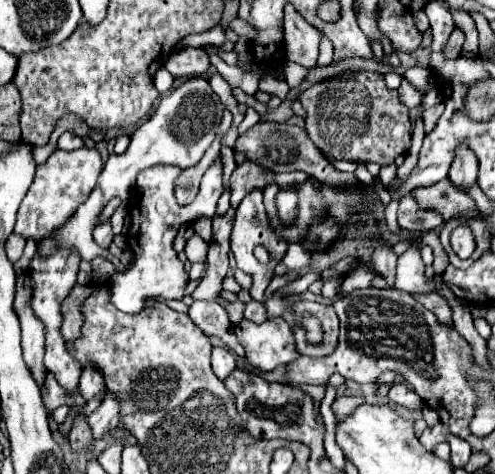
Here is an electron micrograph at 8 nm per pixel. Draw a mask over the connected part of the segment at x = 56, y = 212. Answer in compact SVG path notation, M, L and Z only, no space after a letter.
M82 147L78 151L56 149L46 163L38 165L34 181L20 203L14 233L40 241L50 231L58 229L58 225L62 225L62 221L66 221L66 217L70 217L70 213L74 213L74 209L82 201L86 201L88 193L96 185L100 171L102 171L102 159L96 147Z

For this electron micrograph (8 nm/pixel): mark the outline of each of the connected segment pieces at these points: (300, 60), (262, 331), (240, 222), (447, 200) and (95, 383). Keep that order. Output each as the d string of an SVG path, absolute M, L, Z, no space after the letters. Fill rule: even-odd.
M294 5L284 7L284 45L286 45L286 55L290 61L302 65L302 67L312 67L316 65L318 59L318 41L320 35L318 31L306 23L306 19L294 9Z
M282 317L268 319L260 325L242 319L234 327L234 333L246 351L246 359L262 371L274 371L278 365L302 357L290 325Z
M254 189L250 191L250 195L246 195L242 199L242 203L238 205L238 213L236 213L236 221L234 221L234 229L232 229L232 237L230 237L230 245L232 245L232 253L234 253L234 259L236 259L236 265L238 269L250 273L254 277L254 285L250 289L250 295L258 301L264 301L264 289L268 285L268 281L272 279L274 275L274 267L276 267L276 261L282 259L282 255L286 253L286 245L282 245L282 237L276 237L270 227L268 227L268 217L266 217L266 209L262 205L262 191L260 189ZM256 245L264 245L272 257L272 263L268 265L262 265L256 261L256 257L252 255L254 247Z
M448 179L430 187L416 187L412 193L414 197L418 197L418 201L422 201L422 205L438 209L442 217L446 217L446 221L454 215L478 215L474 199L468 193L454 189L454 185L450 185Z
M82 369L82 377L80 377L80 393L86 401L90 401L92 397L100 395L104 391L104 381L102 375L98 373L98 369Z

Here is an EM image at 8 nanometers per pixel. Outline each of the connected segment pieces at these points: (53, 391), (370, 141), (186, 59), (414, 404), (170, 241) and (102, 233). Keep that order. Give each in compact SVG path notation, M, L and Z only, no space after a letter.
M48 373L46 375L46 379L44 379L44 383L42 383L42 399L44 399L44 405L50 409L50 411L54 411L56 407L60 407L60 405L64 405L66 403L66 397L62 397L62 389L58 389L58 383L54 381L54 375L52 373Z
M344 71L342 75L324 79L314 83L308 91L298 95L300 103L306 109L306 131L314 145L328 159L344 159L344 161L360 161L360 163L378 163L390 165L394 159L410 149L410 117L408 107L398 99L398 91L388 89L380 73L370 71Z
M188 47L180 53L174 53L170 57L170 61L166 61L164 67L176 79L184 79L184 77L194 77L194 75L206 73L210 69L210 59L206 57L206 53L202 53L202 49Z
M394 383L394 385L390 387L388 397L390 397L394 403L400 403L400 405L404 405L404 407L408 407L408 409L422 409L422 403L420 403L418 395L412 393L412 389L410 389L408 385L404 385L404 383Z
M214 163L202 177L200 193L190 205L178 205L174 197L174 181L178 179L180 169L174 165L152 165L138 175L132 207L130 207L130 225L126 231L126 243L134 253L134 265L128 267L126 273L116 273L110 277L112 285L112 301L124 313L140 313L146 305L146 297L162 297L164 301L180 301L184 297L188 275L184 263L178 259L174 251L174 237L182 223L194 221L202 215L212 217L216 213L218 199L224 191L222 187L222 163Z
M102 221L102 223L96 225L96 229L94 229L94 241L96 241L100 247L106 249L106 247L112 243L112 237L114 237L114 233L112 233L110 221Z

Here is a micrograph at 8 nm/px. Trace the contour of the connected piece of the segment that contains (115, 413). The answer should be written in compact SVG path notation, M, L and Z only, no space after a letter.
M106 393L102 405L88 415L88 425L92 429L94 439L102 439L104 433L114 431L120 423L120 409L118 409L118 401L112 393Z

